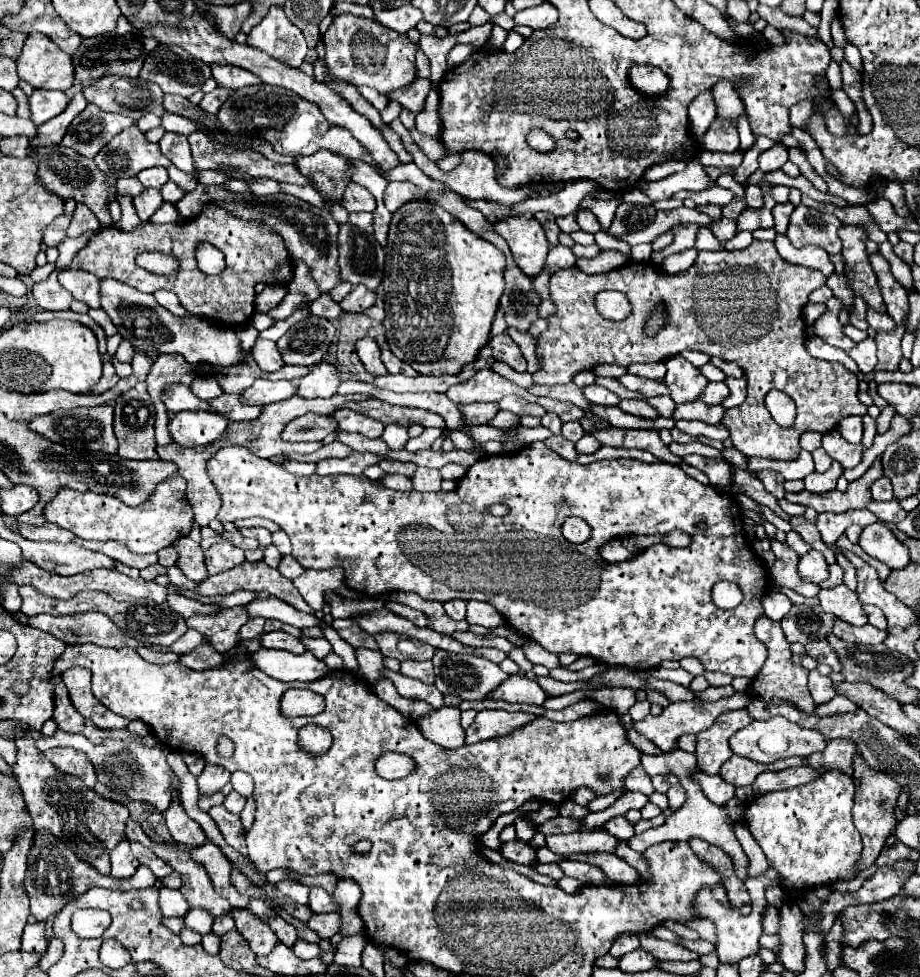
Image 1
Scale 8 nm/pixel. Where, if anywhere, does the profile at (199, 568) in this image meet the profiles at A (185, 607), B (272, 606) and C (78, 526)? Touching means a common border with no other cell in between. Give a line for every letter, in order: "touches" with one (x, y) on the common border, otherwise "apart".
A: apart
B: apart
C: touches (179, 538)

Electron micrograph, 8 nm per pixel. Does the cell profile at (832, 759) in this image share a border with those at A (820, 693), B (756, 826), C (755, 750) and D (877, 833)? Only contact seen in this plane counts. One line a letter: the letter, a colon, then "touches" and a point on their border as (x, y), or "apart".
A: apart
B: touches (837, 770)
C: touches (818, 751)
D: touches (852, 762)

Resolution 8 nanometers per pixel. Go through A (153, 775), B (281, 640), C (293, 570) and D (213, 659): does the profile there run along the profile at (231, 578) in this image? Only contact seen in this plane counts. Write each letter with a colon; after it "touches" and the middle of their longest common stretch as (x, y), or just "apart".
A: apart
B: apart
C: touches (283, 575)
D: apart

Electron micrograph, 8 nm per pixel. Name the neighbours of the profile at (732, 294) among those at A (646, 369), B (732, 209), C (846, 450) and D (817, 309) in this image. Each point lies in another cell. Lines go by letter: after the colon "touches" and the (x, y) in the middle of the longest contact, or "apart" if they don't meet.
A: touches (645, 362)
B: apart
C: touches (830, 431)
D: touches (803, 314)

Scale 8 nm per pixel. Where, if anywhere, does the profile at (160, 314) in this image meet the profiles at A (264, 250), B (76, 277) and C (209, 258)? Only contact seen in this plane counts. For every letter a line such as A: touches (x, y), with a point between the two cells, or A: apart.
A: touches (127, 284)
B: touches (99, 293)
C: apart

